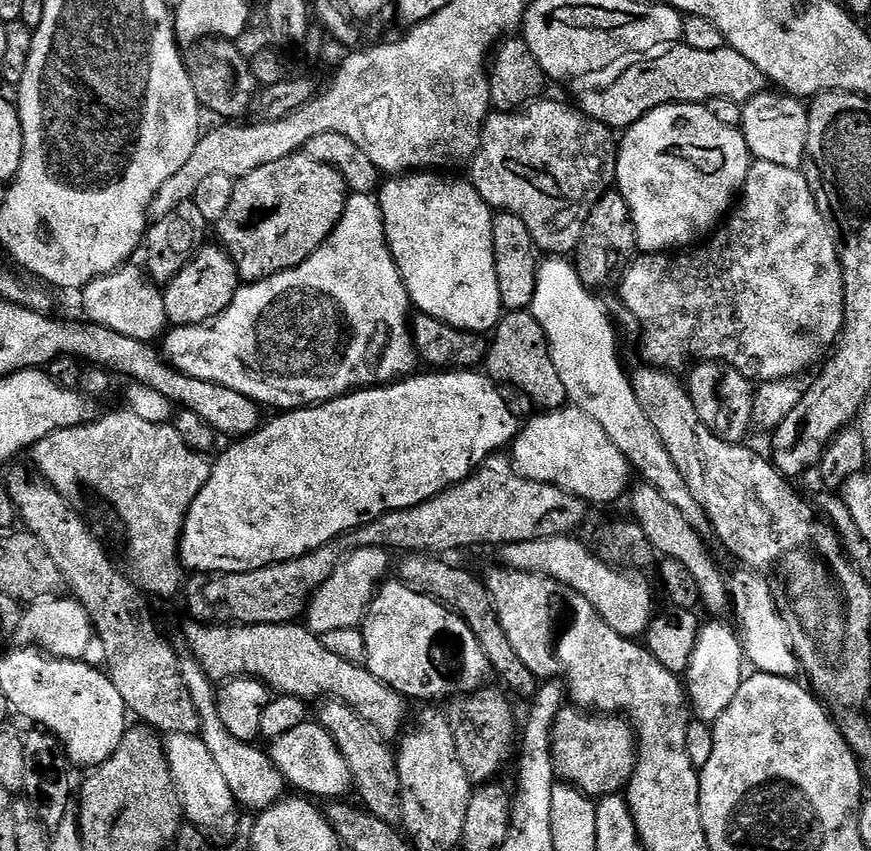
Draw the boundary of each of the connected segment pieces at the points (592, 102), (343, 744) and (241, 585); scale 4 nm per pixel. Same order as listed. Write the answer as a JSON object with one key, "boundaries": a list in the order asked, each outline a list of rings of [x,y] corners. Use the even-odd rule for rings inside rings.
{"boundaries":[[[[681,42],[651,58],[637,60],[640,61],[630,65],[609,88],[586,93],[578,103],[579,111],[607,128],[627,130],[655,108],[672,104],[704,106],[714,98],[730,98],[735,104],[743,106],[766,88],[762,70],[758,70],[754,62],[742,58],[738,50],[727,46],[718,50],[698,50]]],[[[325,701],[318,716],[321,727],[331,734],[353,776],[353,787],[365,811],[379,820],[396,824],[401,821],[401,780],[398,778],[395,753],[351,707],[343,701]]],[[[497,454],[488,457],[479,468],[473,471],[471,476],[465,478],[461,484],[455,484],[453,488],[447,488],[445,492],[440,492],[434,498],[430,498],[426,502],[422,502],[418,506],[410,506],[406,510],[398,510],[397,512],[386,512],[382,516],[377,516],[375,520],[371,520],[368,524],[362,524],[355,532],[349,532],[342,536],[337,536],[326,546],[322,546],[313,552],[307,552],[301,556],[296,556],[293,560],[287,560],[281,564],[271,564],[265,568],[259,568],[253,572],[230,572],[230,573],[215,573],[208,584],[208,616],[207,619],[217,623],[227,624],[291,624],[299,621],[305,615],[306,605],[312,599],[313,594],[326,582],[326,578],[330,578],[330,574],[336,569],[336,565],[344,559],[348,553],[356,548],[382,548],[385,550],[393,550],[397,548],[397,553],[407,554],[410,552],[418,552],[421,554],[448,554],[444,552],[456,552],[459,548],[476,548],[479,544],[496,544],[495,546],[503,546],[505,544],[517,544],[518,542],[530,542],[531,540],[541,540],[542,538],[550,538],[551,536],[566,536],[575,533],[580,525],[588,519],[590,508],[585,501],[580,500],[576,496],[571,496],[568,492],[561,491],[560,488],[554,488],[549,484],[542,484],[527,480],[525,476],[519,476],[515,468],[512,466],[512,461],[507,455]]]]}

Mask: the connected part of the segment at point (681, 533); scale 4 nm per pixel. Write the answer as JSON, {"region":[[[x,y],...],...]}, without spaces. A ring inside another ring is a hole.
{"region":[[[637,483],[631,489],[631,496],[631,519],[639,524],[642,534],[646,534],[649,545],[653,549],[656,547],[661,552],[659,554],[661,557],[674,562],[682,562],[682,566],[686,566],[686,570],[690,570],[690,574],[698,586],[703,608],[713,612],[710,613],[713,617],[723,617],[723,612],[727,608],[729,611],[730,608],[730,584],[726,576],[724,580],[723,574],[716,569],[716,564],[708,557],[707,550],[700,545],[700,540],[696,537],[699,536],[697,529],[686,522],[686,518],[676,506],[670,506],[670,502],[666,502],[666,498],[662,498],[662,494],[651,488],[649,484]]]}

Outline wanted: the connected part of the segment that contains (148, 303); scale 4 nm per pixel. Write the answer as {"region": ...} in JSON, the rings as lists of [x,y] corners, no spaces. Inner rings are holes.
{"region":[[[128,264],[108,276],[100,276],[81,291],[84,318],[95,327],[110,329],[123,337],[156,342],[169,327],[164,293],[143,269],[133,266]]]}

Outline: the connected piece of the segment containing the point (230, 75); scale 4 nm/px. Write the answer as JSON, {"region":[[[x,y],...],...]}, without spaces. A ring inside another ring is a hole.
{"region":[[[201,40],[193,45],[194,54],[187,55],[185,65],[195,96],[205,111],[212,111],[216,116],[224,116],[225,121],[236,122],[244,116],[250,106],[250,96],[257,91],[258,85],[252,74],[252,67],[247,55],[231,40]]]}

